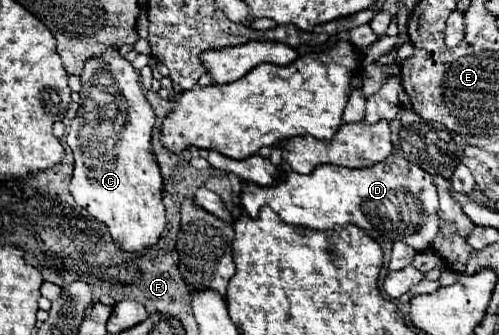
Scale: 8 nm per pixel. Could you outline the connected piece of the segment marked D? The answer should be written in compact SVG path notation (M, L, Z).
M390 154L384 162L362 170L320 164L312 174L290 172L274 186L262 188L246 182L240 204L252 218L258 216L262 206L270 206L286 224L316 230L334 230L334 226L356 224L374 238L388 236L390 242L400 240L416 252L424 252L432 246L440 224L438 194L432 176L398 154Z

